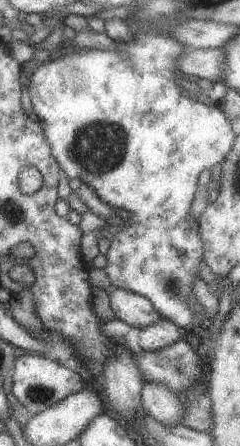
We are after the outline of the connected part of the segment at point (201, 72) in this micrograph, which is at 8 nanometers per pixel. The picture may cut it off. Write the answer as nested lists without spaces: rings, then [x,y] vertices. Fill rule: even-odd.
[[[188,47],[182,52],[182,56],[178,56],[178,70],[182,75],[192,74],[213,83],[220,82],[224,72],[224,50]]]

